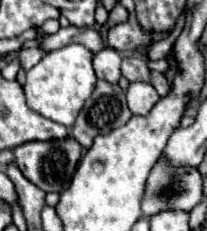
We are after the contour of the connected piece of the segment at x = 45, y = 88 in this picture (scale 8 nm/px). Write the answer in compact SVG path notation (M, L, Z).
M75 43L47 53L35 67L27 71L27 81L23 87L27 105L55 123L73 127L83 103L91 97L97 81L95 71L91 67L91 55L93 53L87 47Z

